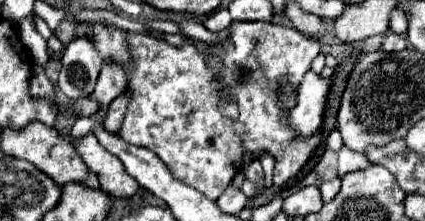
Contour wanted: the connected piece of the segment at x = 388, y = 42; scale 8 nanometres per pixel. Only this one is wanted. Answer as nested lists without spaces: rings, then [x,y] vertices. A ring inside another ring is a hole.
[[[388,32],[388,34],[386,34],[386,40],[384,40],[384,44],[382,44],[382,50],[386,50],[386,52],[400,52],[400,50],[404,50],[404,48],[408,48],[406,36],[398,36],[398,34],[394,34],[394,32]]]

